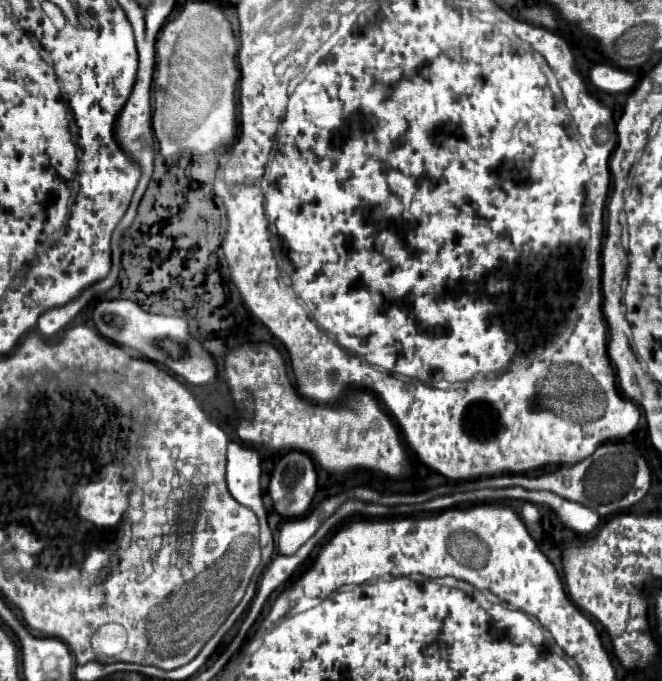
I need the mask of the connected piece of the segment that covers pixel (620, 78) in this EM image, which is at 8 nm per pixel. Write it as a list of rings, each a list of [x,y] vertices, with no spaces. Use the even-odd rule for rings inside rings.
[[[611,63],[595,65],[589,73],[589,81],[595,89],[605,93],[625,93],[637,85],[637,77],[631,71],[619,69]]]

